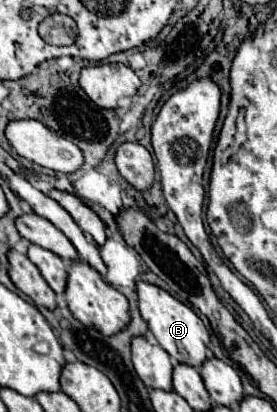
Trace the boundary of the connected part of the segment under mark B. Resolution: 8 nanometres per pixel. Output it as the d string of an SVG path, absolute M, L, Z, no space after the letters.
M136 282L136 292L138 292L140 314L146 320L148 328L152 330L156 342L172 356L172 360L188 366L200 366L206 360L206 344L210 334L204 322L198 318L198 314L190 306L178 302L174 296L170 296L166 290L154 284Z

